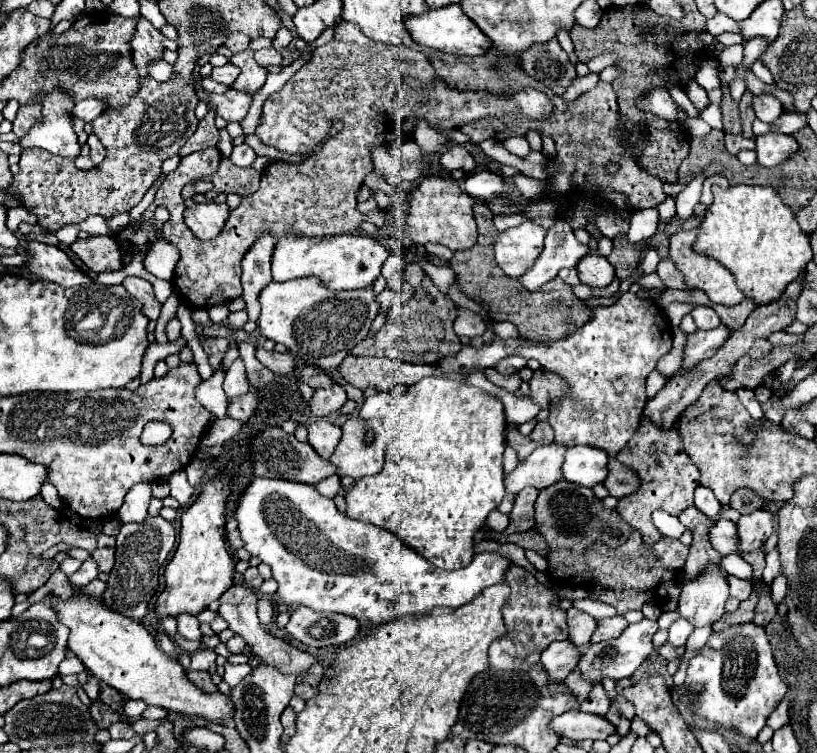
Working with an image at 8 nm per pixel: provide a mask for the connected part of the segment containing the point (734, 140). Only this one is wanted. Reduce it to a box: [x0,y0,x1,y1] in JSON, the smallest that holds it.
[726,133,754,156]

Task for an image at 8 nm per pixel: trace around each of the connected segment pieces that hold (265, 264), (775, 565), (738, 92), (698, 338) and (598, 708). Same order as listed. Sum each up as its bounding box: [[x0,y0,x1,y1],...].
[[242,233,276,321],[762,547,780,585],[730,71,746,101],[682,323,730,369],[580,685,610,717]]

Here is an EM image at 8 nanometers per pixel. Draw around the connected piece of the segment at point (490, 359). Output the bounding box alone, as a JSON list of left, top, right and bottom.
[432,291,672,459]

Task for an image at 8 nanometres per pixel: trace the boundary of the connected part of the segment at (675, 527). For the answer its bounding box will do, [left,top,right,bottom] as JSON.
[652,510,684,537]

